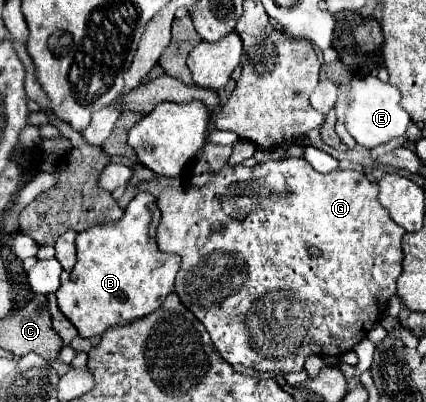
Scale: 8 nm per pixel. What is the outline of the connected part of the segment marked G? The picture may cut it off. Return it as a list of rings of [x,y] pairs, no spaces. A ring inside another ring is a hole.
[[[285,158],[285,160],[277,160],[277,162],[271,160],[271,162],[257,164],[257,166],[253,166],[253,168],[247,168],[247,166],[241,166],[241,164],[239,164],[239,166],[233,166],[233,168],[231,168],[231,166],[225,166],[225,170],[221,170],[221,174],[217,174],[217,178],[213,178],[213,182],[209,182],[209,186],[203,186],[203,188],[197,188],[197,186],[165,188],[165,190],[161,192],[161,196],[157,198],[157,202],[159,202],[159,210],[161,210],[163,216],[161,216],[161,224],[159,224],[159,228],[157,228],[157,244],[159,244],[159,248],[161,248],[163,252],[173,252],[173,254],[179,254],[179,256],[181,256],[181,268],[179,268],[179,272],[177,272],[175,292],[177,292],[179,300],[185,304],[185,308],[191,310],[191,312],[205,324],[205,328],[207,328],[207,332],[209,332],[209,336],[211,336],[211,340],[213,340],[217,352],[225,358],[225,362],[229,362],[229,364],[241,364],[241,366],[253,368],[253,370],[257,370],[257,372],[271,372],[271,374],[277,374],[277,376],[285,376],[285,374],[289,374],[289,372],[301,372],[301,370],[303,370],[303,364],[305,364],[305,358],[311,356],[311,354],[317,354],[317,356],[343,356],[345,352],[353,350],[355,344],[359,344],[359,342],[367,336],[367,332],[383,318],[383,312],[385,312],[385,308],[387,308],[387,302],[389,302],[389,298],[395,294],[395,280],[397,280],[397,276],[401,274],[401,260],[403,260],[401,238],[403,238],[403,234],[405,234],[405,228],[397,226],[397,224],[391,220],[389,212],[381,206],[377,194],[379,194],[379,186],[377,186],[375,182],[369,182],[369,178],[367,178],[363,172],[337,168],[337,170],[333,170],[333,172],[329,172],[329,174],[321,174],[321,172],[317,172],[305,158]]]

